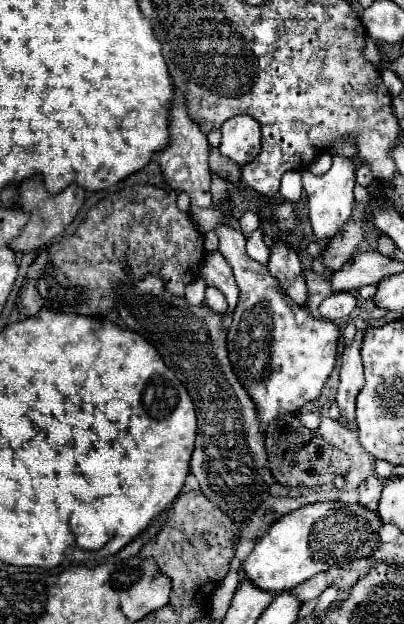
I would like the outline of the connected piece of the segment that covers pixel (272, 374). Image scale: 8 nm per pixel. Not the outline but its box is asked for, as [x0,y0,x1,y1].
[216,226,340,424]

